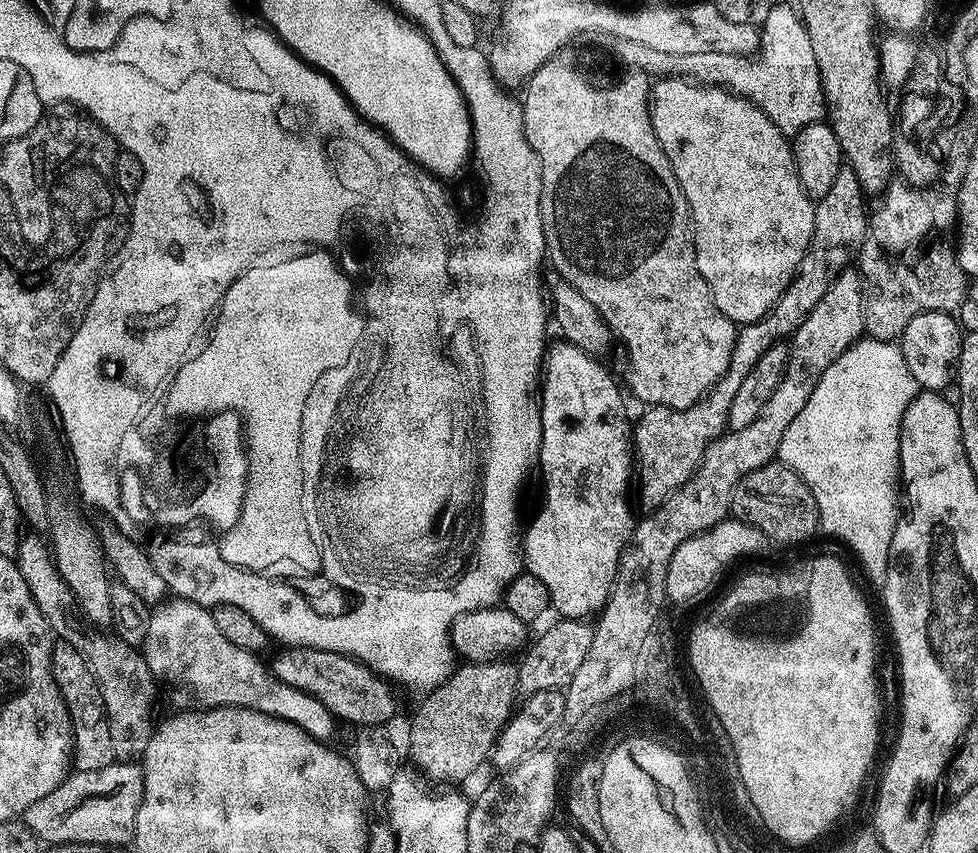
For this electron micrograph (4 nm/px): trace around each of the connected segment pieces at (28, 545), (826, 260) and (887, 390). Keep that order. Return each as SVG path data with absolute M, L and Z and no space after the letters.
M24 534L20 537L20 544L16 547L16 555L14 557L16 561L16 565L18 566L18 570L22 574L22 582L26 582L26 590L30 590L30 598L34 598L34 602L38 606L38 610L42 610L42 614L46 618L46 622L48 623L49 629L54 630L55 635L59 637L59 639L65 640L66 642L70 642L74 647L82 654L82 658L86 658L86 662L90 666L90 670L94 674L94 678L98 682L98 686L100 687L100 693L102 694L102 702L106 706L106 714L108 715L108 721L110 722L110 742L114 745L114 754L116 755L116 760L120 762L132 762L137 758L143 757L144 751L146 750L146 746L150 746L150 738L152 737L152 729L154 727L154 719L152 720L152 699L156 696L156 684L158 685L157 677L153 676L152 671L150 670L150 666L146 663L143 658L143 655L135 647L130 645L126 645L117 638L104 638L102 634L96 634L100 636L87 636L86 633L83 632L82 629L79 628L76 624L71 624L70 621L67 620L66 617L60 613L60 592L62 593L62 581L60 579L59 573L56 571L56 565L54 563L53 557L50 555L49 545L46 543L45 537L44 540L40 534Z
M841 167L838 178L834 178L834 186L830 186L830 191L815 201L814 234L808 252L798 266L796 277L786 286L771 312L737 331L732 362L723 378L708 391L704 399L686 410L652 406L644 410L637 424L635 421L634 464L638 469L638 480L640 476L640 504L645 513L661 508L700 469L708 447L720 439L728 428L730 405L734 403L734 394L738 394L742 382L746 382L746 374L754 370L762 354L766 354L772 344L787 341L796 335L802 322L808 319L810 310L822 302L822 294L826 294L836 277L851 265L848 263L852 255L854 260L865 247L870 233L864 199L866 193L852 169Z
M861 338L850 345L834 363L826 366L826 370L818 377L818 386L814 386L814 394L810 394L810 402L806 402L806 406L802 406L798 418L794 418L794 422L790 422L790 426L786 426L786 434L782 434L782 442L780 443L779 463L785 464L790 470L794 470L794 474L798 474L802 478L802 482L806 482L806 486L814 494L814 502L820 515L820 528L823 531L828 531L832 536L837 536L842 543L852 547L852 552L860 559L865 574L876 583L876 586L883 585L884 579L888 576L890 546L898 519L898 489L902 484L900 478L900 423L906 406L910 406L910 402L916 396L917 391L916 379L914 374L910 374L910 366L906 366L906 358L902 358L899 343L890 340Z

